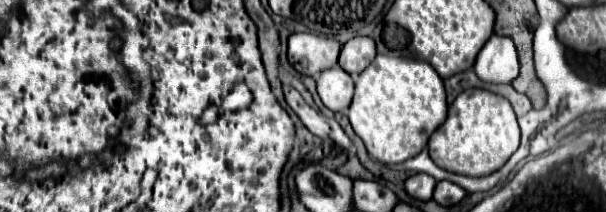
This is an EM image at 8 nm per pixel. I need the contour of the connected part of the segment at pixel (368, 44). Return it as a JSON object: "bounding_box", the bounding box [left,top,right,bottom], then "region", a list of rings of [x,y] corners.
{"bounding_box":[338,36,376,76],"region":[[[354,36],[352,40],[348,40],[342,50],[340,50],[340,58],[338,64],[352,76],[360,74],[376,56],[376,44],[372,38],[368,36]]]}

